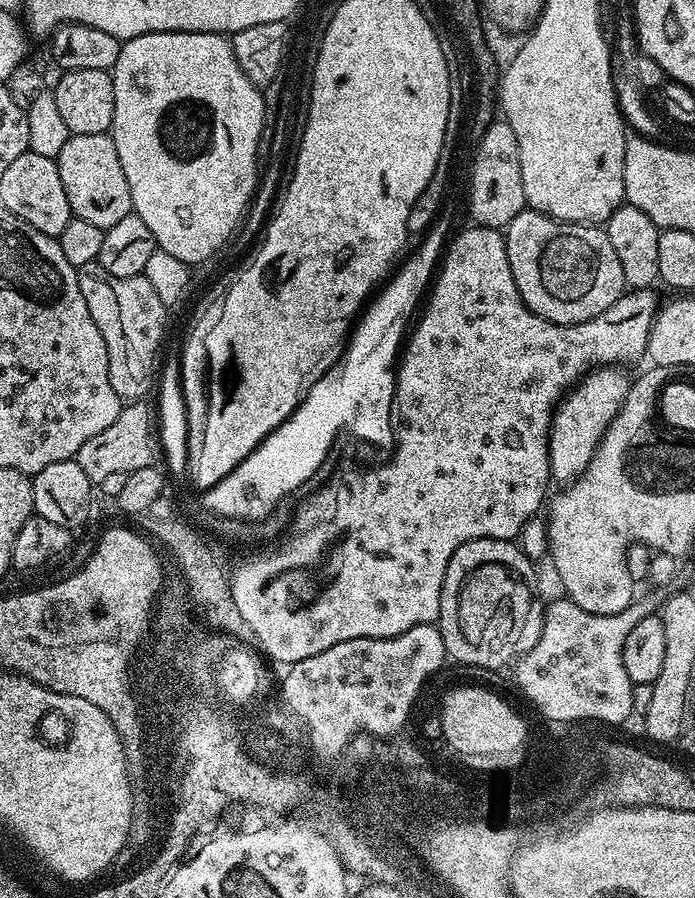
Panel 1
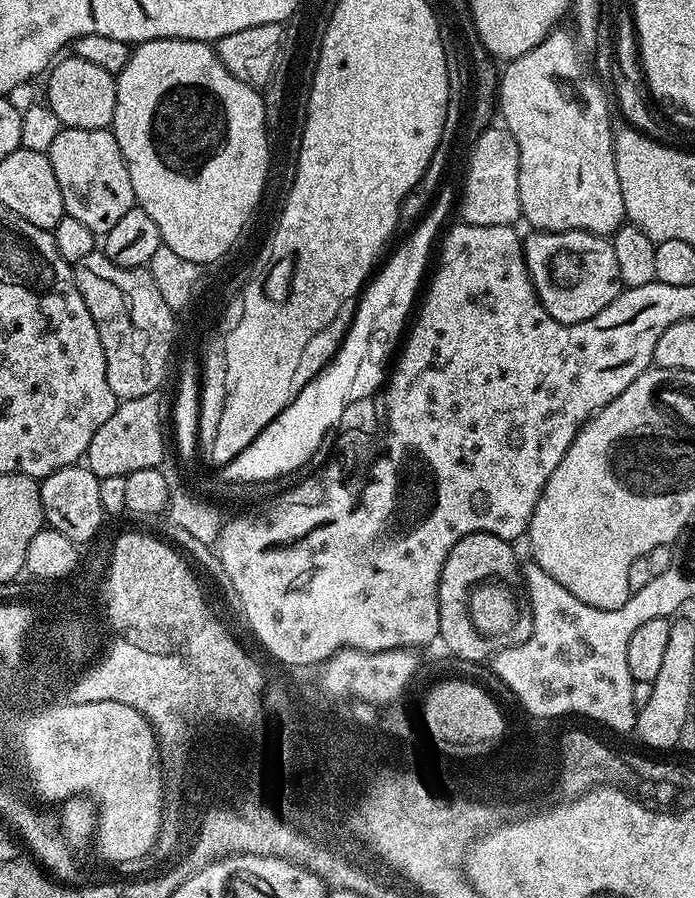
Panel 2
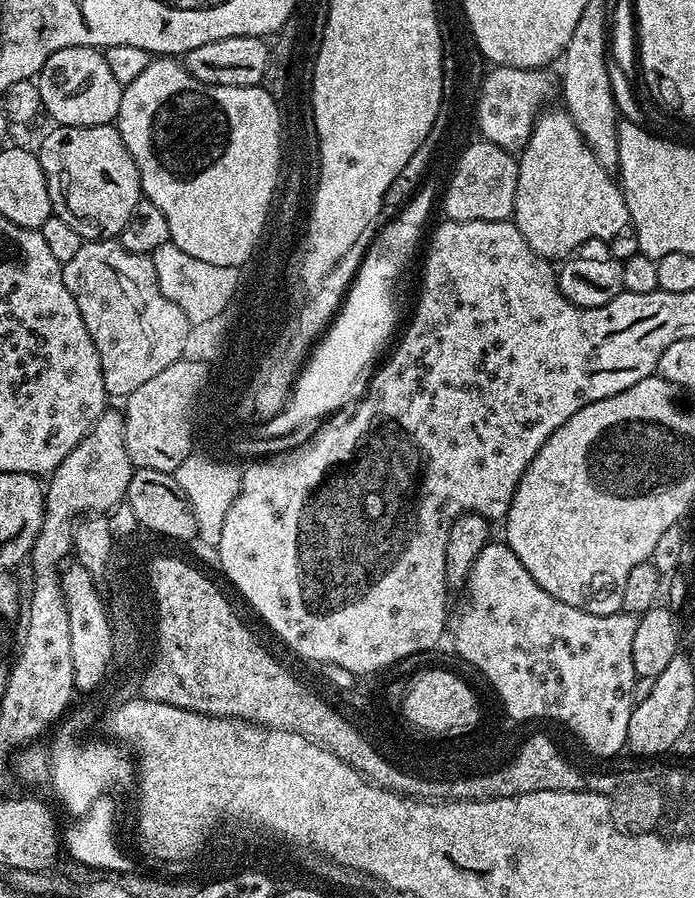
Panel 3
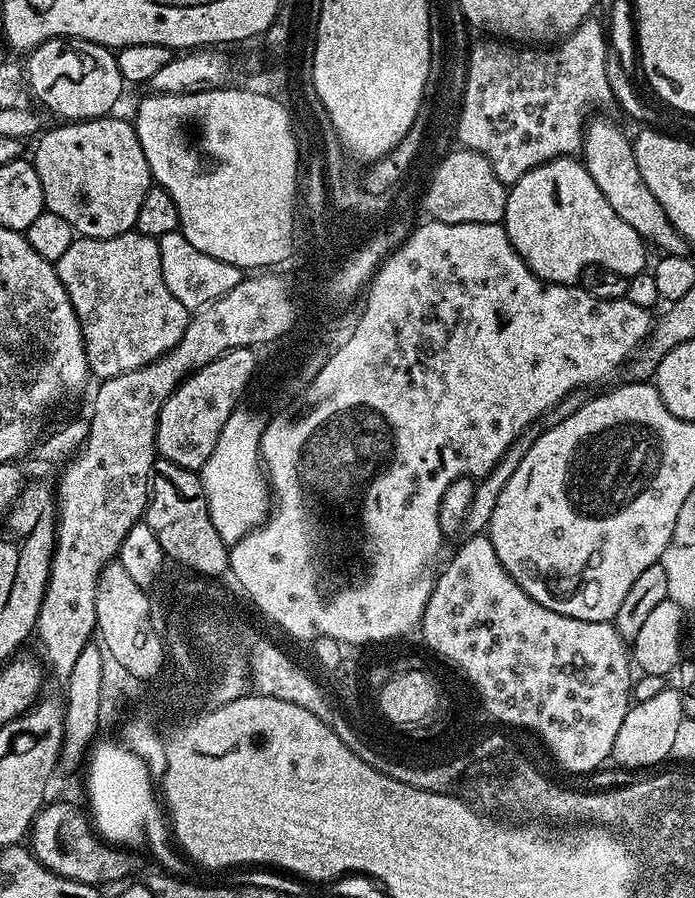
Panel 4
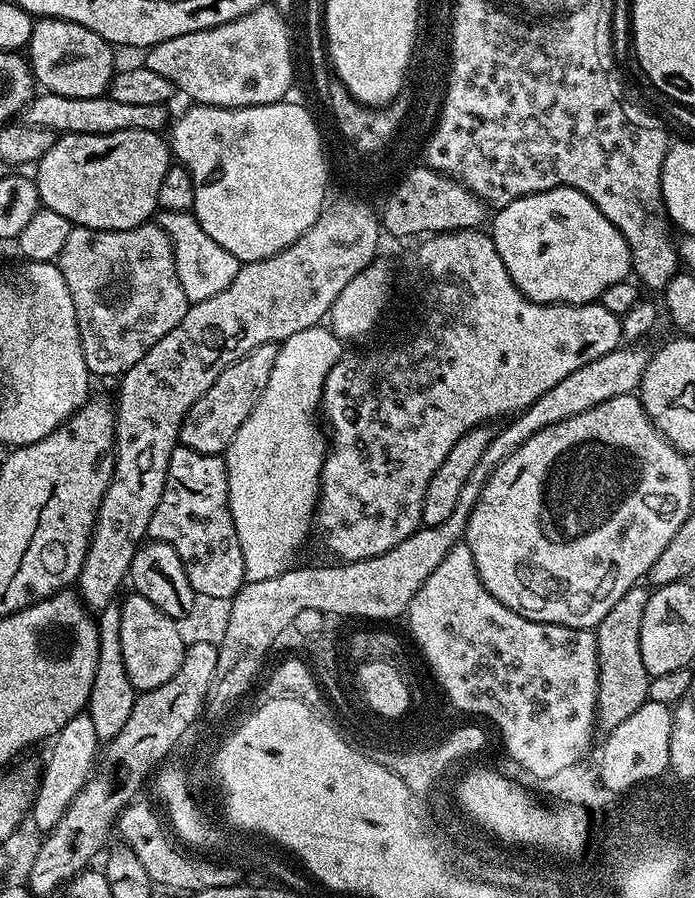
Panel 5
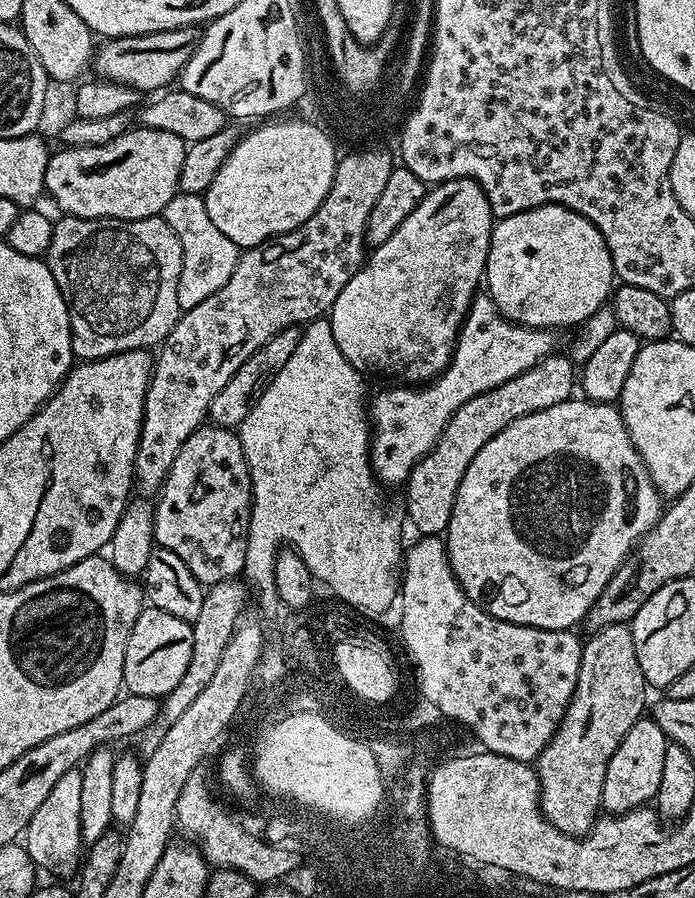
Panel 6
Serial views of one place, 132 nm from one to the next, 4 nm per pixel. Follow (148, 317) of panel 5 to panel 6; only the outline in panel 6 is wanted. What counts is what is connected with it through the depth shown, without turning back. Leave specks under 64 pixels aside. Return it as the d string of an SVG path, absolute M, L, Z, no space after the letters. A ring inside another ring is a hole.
M65 215L59 219L54 223L46 263L68 307L73 357L80 362L101 360L135 348L148 350L164 341L182 315L178 306L182 242L178 242L178 234L170 230L163 215L137 220L99 220Z

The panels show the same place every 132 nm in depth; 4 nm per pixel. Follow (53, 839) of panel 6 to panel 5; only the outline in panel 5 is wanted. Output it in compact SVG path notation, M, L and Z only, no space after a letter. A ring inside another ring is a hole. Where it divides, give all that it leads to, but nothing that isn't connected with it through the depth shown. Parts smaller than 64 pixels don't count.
M87 714L70 718L70 722L66 722L66 726L62 726L62 730L58 730L56 735L51 737L51 744L48 761L45 759L42 764L40 784L36 788L36 797L30 813L31 823L36 823L44 834L58 826L62 814L66 814L70 802L74 802L78 790L82 790L84 783L91 778L102 748L98 733L94 731L94 722Z

